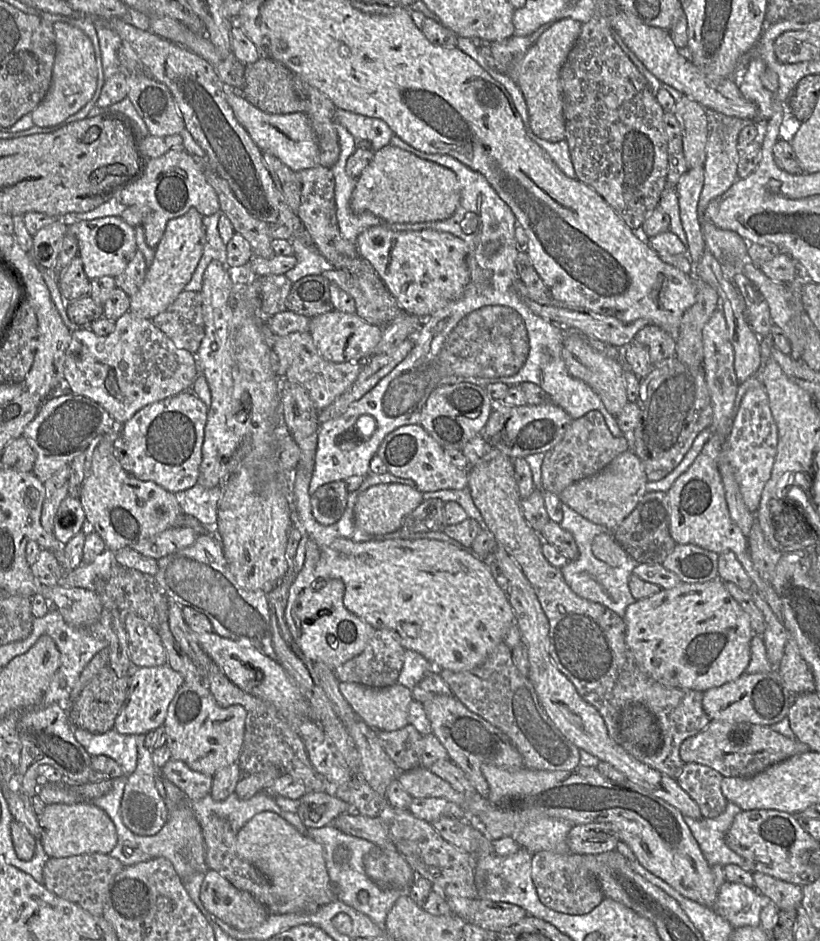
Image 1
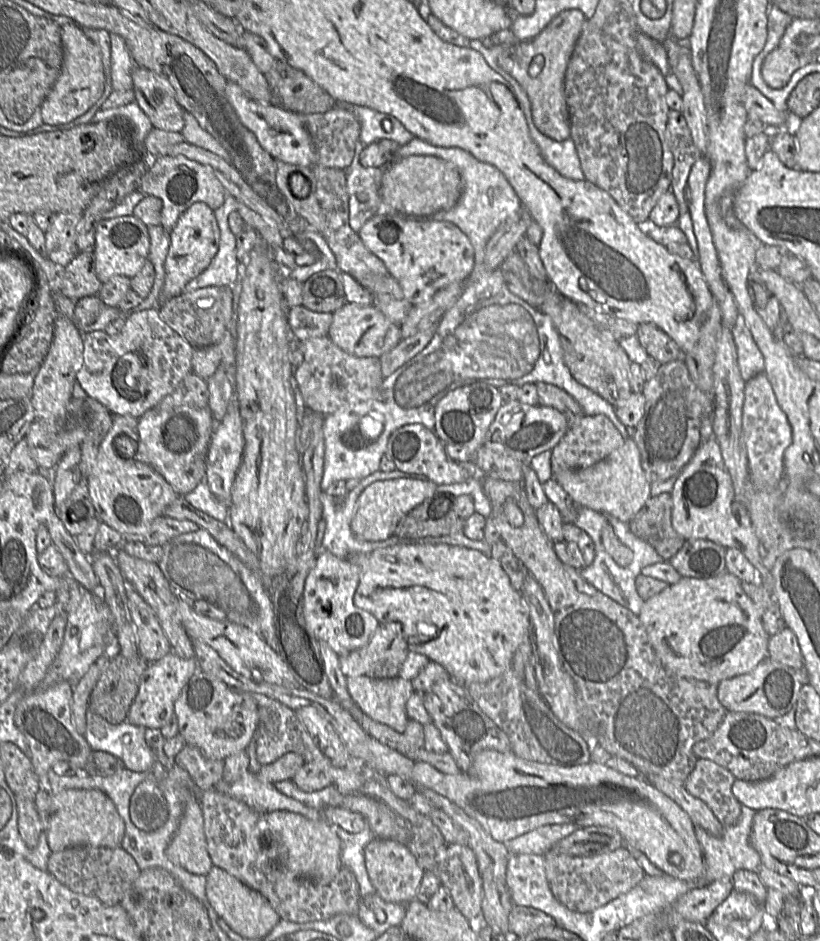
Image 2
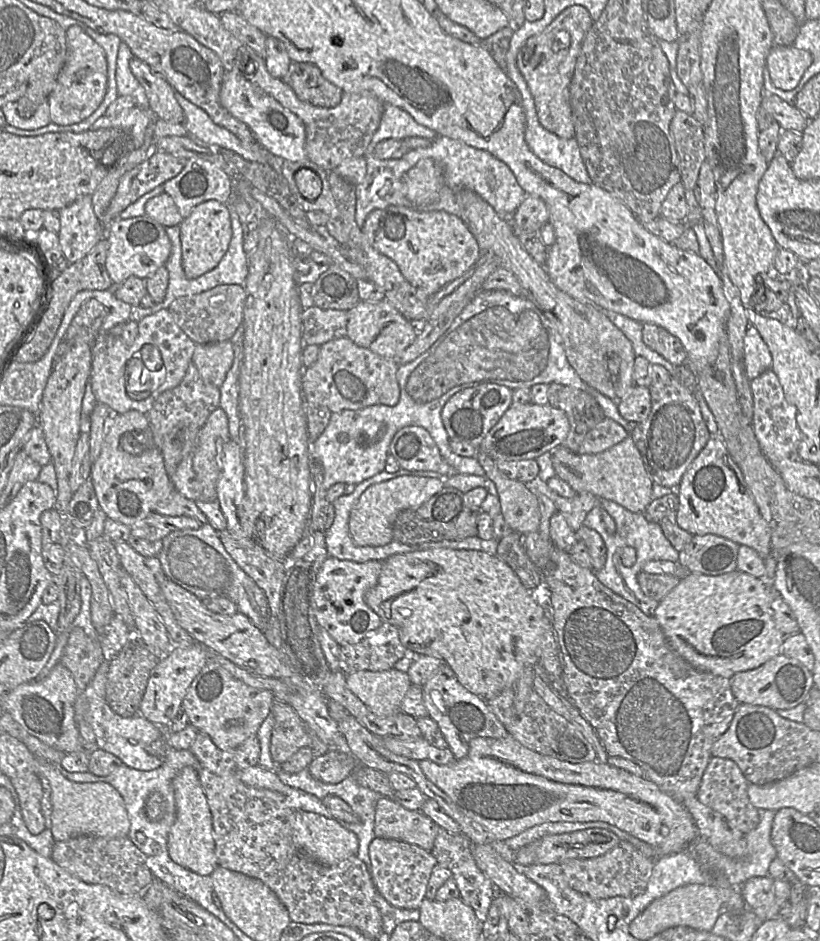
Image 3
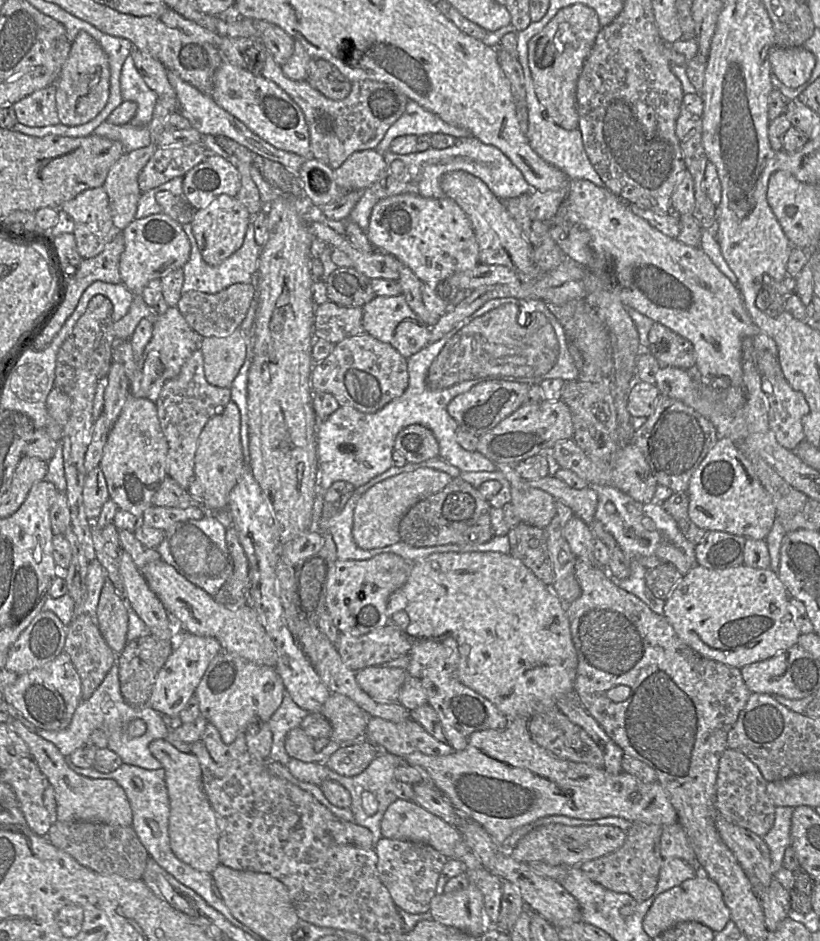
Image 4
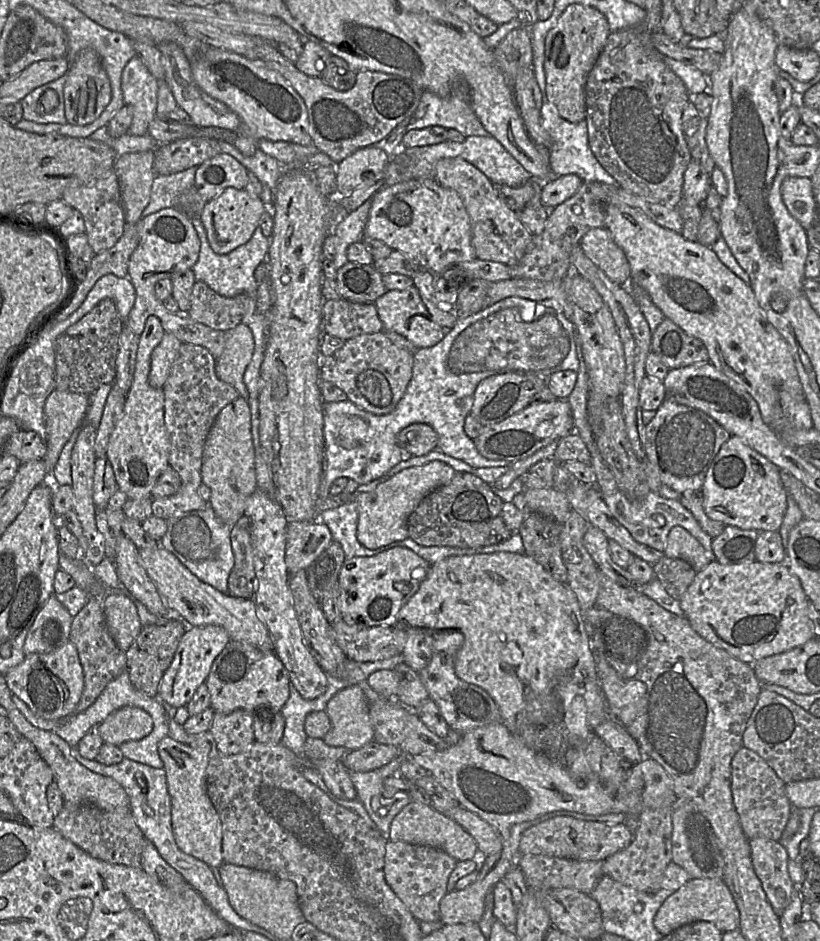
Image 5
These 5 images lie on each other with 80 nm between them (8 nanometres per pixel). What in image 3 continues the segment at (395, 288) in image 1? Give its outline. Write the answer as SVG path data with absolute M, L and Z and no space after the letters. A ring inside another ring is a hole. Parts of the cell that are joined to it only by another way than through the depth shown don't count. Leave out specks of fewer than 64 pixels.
M399 206L376 209L367 217L361 231L375 250L397 264L405 279L417 289L420 300L462 276L476 264L481 254L475 236L463 219L444 211L418 211Z

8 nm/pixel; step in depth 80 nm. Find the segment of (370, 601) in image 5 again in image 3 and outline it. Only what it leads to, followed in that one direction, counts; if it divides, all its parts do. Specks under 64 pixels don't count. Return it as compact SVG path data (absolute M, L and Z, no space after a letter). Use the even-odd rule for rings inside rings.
M329 556L323 563L314 586L313 602L317 623L341 646L360 642L382 621L365 602L364 596L377 582L383 561L354 562Z

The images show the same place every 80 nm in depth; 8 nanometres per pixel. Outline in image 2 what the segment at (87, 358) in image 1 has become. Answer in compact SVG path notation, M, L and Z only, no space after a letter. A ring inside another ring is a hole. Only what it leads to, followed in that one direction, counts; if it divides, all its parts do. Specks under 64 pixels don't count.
M158 308L125 314L125 325L118 335L92 331L82 333L82 341L83 365L76 374L76 382L89 397L100 402L113 415L130 415L139 419L173 392L185 376L193 371L194 348L160 319Z

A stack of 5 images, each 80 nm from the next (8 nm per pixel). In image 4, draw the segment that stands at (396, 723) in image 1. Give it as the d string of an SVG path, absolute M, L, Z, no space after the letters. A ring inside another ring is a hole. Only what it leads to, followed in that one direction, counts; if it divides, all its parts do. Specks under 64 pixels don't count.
M372 666L356 671L355 679L374 701L388 704L398 701L406 673L402 668Z

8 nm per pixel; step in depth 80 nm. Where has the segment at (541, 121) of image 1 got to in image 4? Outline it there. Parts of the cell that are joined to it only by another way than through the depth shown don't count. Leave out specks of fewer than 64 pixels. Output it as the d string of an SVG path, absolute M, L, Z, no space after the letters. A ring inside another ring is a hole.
M576 3L560 9L528 42L528 64L536 96L548 118L566 130L578 127L577 80L601 28L596 11Z

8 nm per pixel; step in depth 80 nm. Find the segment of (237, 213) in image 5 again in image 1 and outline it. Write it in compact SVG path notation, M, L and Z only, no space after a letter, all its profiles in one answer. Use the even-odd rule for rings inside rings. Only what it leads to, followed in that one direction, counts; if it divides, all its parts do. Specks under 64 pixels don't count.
M191 208L184 215L167 223L142 285L134 295L130 296L129 312L152 320L174 303L185 290L203 254L205 243L203 218L195 208Z

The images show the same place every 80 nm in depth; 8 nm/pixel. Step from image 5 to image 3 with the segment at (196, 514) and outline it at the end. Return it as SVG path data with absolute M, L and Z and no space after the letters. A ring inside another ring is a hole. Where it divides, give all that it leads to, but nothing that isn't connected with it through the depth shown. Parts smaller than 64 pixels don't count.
M208 522L197 529L170 532L162 539L158 560L164 575L199 599L226 596L237 606L237 612L246 615L262 632L268 628L269 607L263 590L234 561L224 548L219 532Z

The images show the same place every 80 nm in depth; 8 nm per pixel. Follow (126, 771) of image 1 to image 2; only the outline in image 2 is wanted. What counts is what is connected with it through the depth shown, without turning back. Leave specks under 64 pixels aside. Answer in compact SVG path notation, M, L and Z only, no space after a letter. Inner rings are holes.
M89 708L87 710L87 728L84 733L84 738L87 740L92 751L108 752L123 762L123 766L128 770L135 772L149 772L156 763L155 752L145 739L146 728L137 726L123 721L118 724L110 724L102 717L93 713ZM98 727L104 727L106 734L102 736L99 733Z

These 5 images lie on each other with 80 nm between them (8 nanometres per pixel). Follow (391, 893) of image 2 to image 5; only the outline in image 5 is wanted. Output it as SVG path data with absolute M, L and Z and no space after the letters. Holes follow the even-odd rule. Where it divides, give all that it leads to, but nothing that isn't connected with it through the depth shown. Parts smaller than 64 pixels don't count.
M390 840L386 844L385 880L419 922L440 920L440 902L448 893L447 882L456 864L457 861L440 848Z

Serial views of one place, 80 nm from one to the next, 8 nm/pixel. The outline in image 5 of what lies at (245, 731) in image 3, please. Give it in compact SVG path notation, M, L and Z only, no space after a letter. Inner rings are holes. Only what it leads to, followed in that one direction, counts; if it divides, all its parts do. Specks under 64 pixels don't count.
M230 641L215 659L204 684L210 694L210 708L223 714L238 709L280 710L288 700L291 690L289 673L275 652L261 652L238 641Z

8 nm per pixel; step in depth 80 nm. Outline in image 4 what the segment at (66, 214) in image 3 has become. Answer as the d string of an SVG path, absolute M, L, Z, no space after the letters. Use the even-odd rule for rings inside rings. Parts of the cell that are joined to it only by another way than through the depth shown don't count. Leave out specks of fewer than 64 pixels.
M103 186L87 189L59 209L74 222L72 234L83 259L98 255L121 232L112 219L107 192Z

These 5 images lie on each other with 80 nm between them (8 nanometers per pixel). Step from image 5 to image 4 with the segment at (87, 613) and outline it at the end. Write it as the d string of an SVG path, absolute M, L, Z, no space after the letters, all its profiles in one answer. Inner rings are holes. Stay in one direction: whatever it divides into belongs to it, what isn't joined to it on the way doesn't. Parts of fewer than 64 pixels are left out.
M87 614L78 615L68 625L63 652L69 655L80 676L82 700L87 700L93 695L116 664L118 656L104 640L95 619Z

